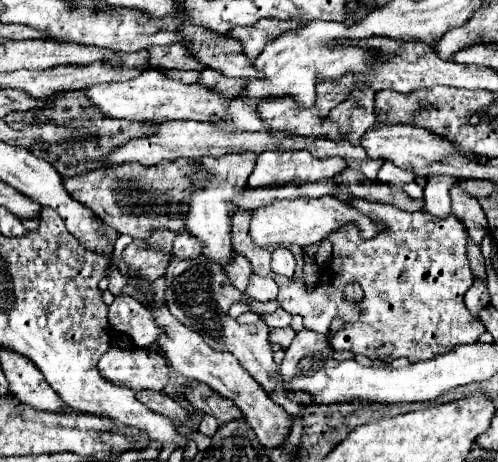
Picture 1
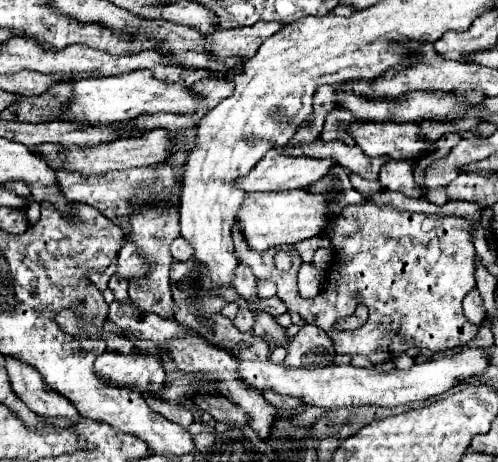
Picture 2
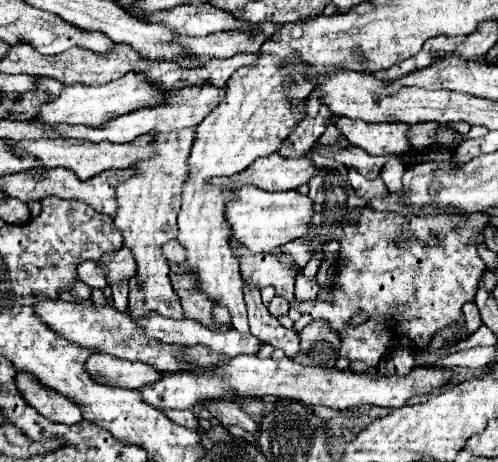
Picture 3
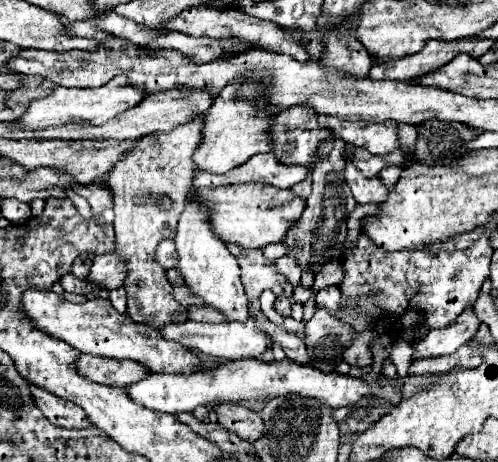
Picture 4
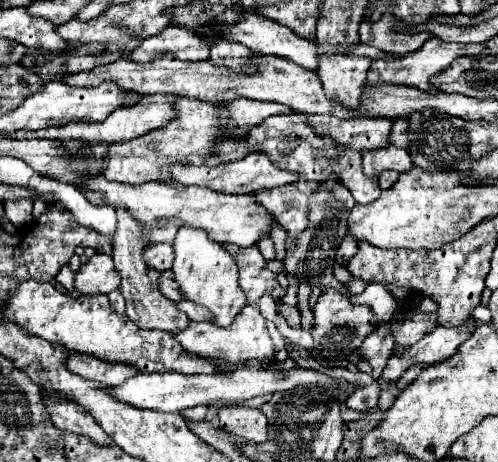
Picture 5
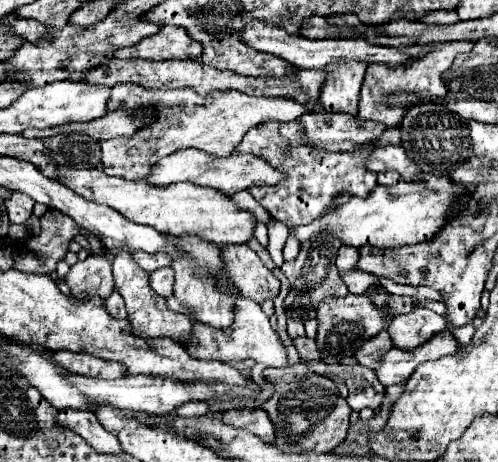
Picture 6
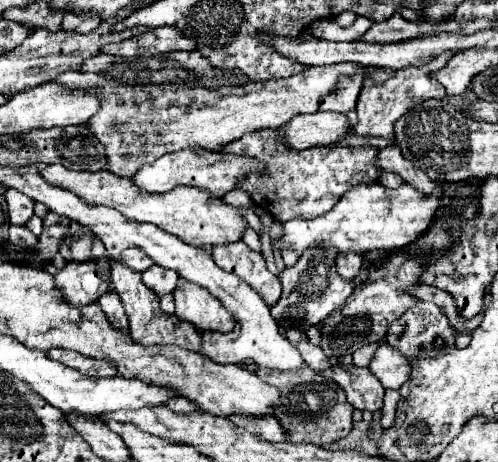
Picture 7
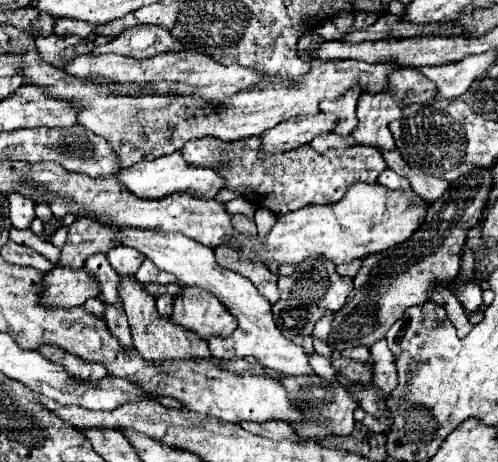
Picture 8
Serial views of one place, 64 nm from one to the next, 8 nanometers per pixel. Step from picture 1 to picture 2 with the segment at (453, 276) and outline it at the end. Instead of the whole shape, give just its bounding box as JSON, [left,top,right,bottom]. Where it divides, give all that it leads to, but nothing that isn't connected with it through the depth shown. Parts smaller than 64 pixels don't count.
[234,202,478,362]

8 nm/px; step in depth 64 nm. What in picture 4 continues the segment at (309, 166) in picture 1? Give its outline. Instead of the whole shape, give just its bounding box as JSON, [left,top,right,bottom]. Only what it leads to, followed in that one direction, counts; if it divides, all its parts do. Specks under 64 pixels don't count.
[192,152,306,188]

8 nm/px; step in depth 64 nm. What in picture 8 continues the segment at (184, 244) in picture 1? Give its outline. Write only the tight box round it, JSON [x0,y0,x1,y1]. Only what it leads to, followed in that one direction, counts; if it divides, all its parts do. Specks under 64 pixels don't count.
[106,246,144,276]

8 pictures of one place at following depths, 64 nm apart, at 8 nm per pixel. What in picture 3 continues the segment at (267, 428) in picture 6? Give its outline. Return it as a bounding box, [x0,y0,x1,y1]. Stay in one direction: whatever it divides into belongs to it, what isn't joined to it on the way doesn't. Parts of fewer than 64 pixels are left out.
[206,400,258,436]

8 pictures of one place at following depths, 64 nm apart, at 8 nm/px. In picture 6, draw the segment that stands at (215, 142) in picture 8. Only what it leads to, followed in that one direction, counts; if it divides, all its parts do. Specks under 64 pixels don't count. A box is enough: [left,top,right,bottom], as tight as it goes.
[236,120,376,228]

